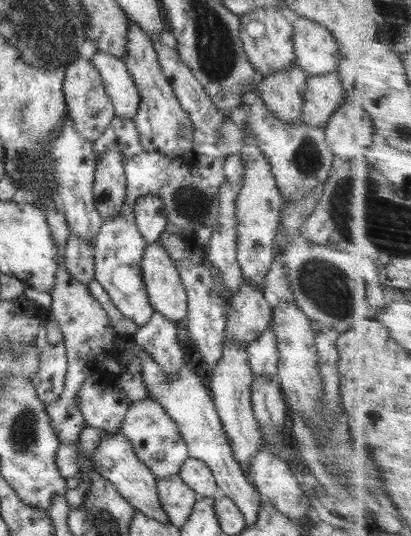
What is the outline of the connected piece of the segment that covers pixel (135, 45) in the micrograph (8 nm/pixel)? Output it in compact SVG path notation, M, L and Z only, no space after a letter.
M130 20L127 32L127 51L123 56L123 61L140 95L140 104L133 116L133 121L140 135L142 150L166 154L174 159L175 163L181 159L187 159L193 147L192 135L195 126L189 114L180 106L170 82L164 76L151 38L140 26Z

